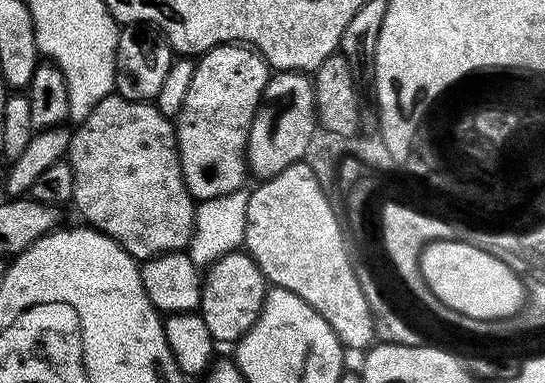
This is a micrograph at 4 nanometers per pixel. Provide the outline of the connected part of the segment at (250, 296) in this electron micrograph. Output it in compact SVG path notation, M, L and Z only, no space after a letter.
M235 252L211 263L204 274L200 313L215 343L237 343L256 324L266 299L268 283L249 253Z

